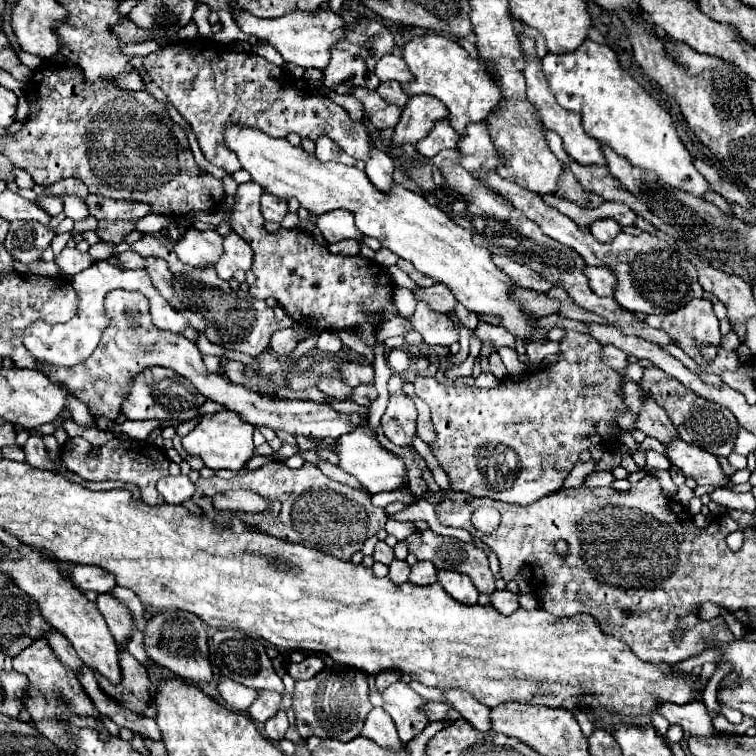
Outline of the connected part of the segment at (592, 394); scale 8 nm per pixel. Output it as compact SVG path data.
M565 329L559 347L559 361L547 365L547 371L529 377L507 377L495 389L477 389L469 385L443 387L431 375L417 375L413 379L417 397L431 409L431 423L435 429L433 453L439 467L447 473L453 491L463 491L471 499L491 497L505 503L529 505L563 487L581 451L615 447L607 427L617 423L613 411L625 409L619 399L619 373L599 359L601 345L587 333Z

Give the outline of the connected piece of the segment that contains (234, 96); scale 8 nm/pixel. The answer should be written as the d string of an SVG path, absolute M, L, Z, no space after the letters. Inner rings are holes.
M205 39L179 41L159 47L155 53L147 55L143 69L149 73L151 81L163 89L183 119L193 127L205 159L227 173L239 171L241 165L235 153L223 145L225 123L257 127L271 137L287 137L287 133L293 131L315 141L325 133L347 155L361 161L365 161L369 155L369 133L365 125L353 123L347 111L331 99L305 93L297 95L293 79L281 67L255 53L239 53L231 47L215 41L209 43Z

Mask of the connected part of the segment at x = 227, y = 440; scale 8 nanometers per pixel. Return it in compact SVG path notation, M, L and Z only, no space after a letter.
M233 411L205 415L201 419L201 423L189 435L183 437L183 449L193 457L201 457L205 467L209 467L213 471L217 471L217 469L235 469L235 471L239 471L253 457L253 451L255 451L253 431L255 431L255 427L245 423Z

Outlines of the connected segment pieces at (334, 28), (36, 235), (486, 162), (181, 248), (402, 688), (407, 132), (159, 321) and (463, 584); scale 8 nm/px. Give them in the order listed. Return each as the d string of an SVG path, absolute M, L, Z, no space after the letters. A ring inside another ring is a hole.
M233 9L231 13L233 13L233 19L237 21L237 25L241 27L241 31L245 31L251 37L257 37L259 41L273 45L287 63L295 63L299 67L325 69L329 63L329 47L335 41L343 39L343 25L345 23L331 9L327 9L327 11L319 9L317 13L295 11L295 13L287 13L283 17L275 17L275 19L261 19L261 17L255 17L243 9Z
M13 221L5 237L7 251L21 263L33 263L51 245L53 231L37 221Z
M471 123L467 125L467 135L459 137L457 145L459 161L461 165L479 179L479 171L495 171L497 165L501 165L501 157L497 155L493 141L489 137L489 131L483 123Z
M187 229L173 245L179 261L187 265L213 265L221 253L221 235L217 231Z
M393 683L383 693L383 709L391 715L399 739L407 743L415 735L419 735L427 725L427 715L423 713L423 703L419 701L419 695L413 695L413 689L409 689L407 683Z
M427 95L411 97L409 103L403 107L403 117L399 119L399 125L395 127L393 145L415 145L429 133L431 125L439 119L447 119L447 107L439 99Z
M97 261L89 267L91 269L85 269L85 271L69 277L69 281L75 285L75 291L79 297L79 311L77 311L75 319L71 319L69 323L61 323L61 325L35 321L35 325L29 325L23 331L23 345L31 351L31 355L37 361L55 365L55 367L75 367L75 365L83 363L87 357L91 357L91 353L99 345L99 337L101 337L103 329L107 327L107 315L103 313L103 299L109 291L115 289L137 290L146 296L150 301L152 323L155 323L155 327L159 327L159 329L169 329L173 333L181 333L189 325L185 321L185 317L181 313L177 313L175 309L171 309L171 305L157 293L149 275L143 269L123 271L107 261Z
M439 571L437 577L439 577L439 583L443 585L443 589L457 601L461 601L465 605L477 603L477 589L475 589L475 585L471 585L471 579L467 575L455 573L455 571Z

